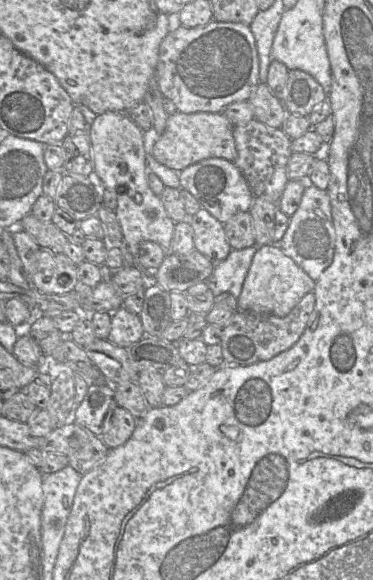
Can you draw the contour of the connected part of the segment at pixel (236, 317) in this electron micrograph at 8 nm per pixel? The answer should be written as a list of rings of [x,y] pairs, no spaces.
[[[314,292],[307,293],[285,317],[259,316],[236,311],[228,325],[222,329],[221,348],[226,363],[218,368],[247,366],[271,360],[290,349],[302,336],[315,306]]]

